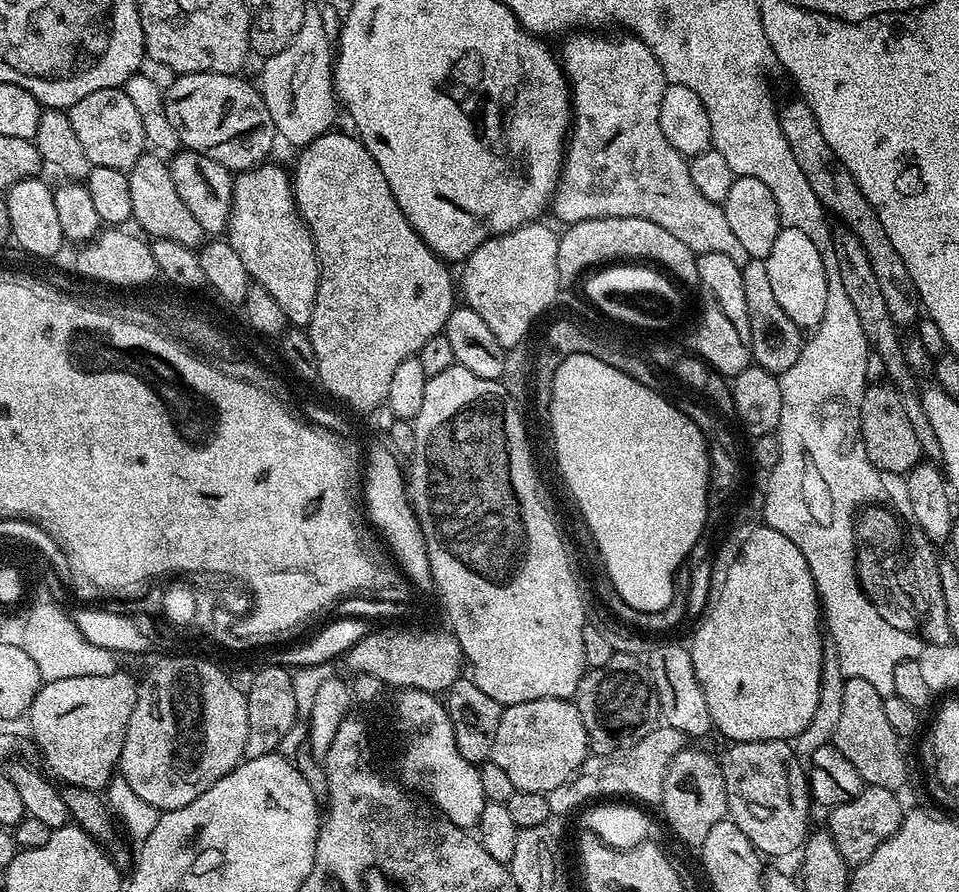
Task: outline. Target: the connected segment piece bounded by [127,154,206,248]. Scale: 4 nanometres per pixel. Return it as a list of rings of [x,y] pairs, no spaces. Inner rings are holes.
[[[145,154],[138,158],[138,162],[134,162],[132,168],[128,169],[132,220],[141,228],[139,229],[141,233],[149,232],[149,234],[144,233],[149,237],[181,244],[187,248],[196,248],[205,239],[206,234],[202,226],[198,226],[194,214],[190,214],[186,202],[182,202],[178,190],[174,190],[174,178],[170,174],[168,165],[169,161],[163,155]]]

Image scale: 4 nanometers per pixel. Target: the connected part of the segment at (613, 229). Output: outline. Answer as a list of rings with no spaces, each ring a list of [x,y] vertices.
[[[590,218],[569,224],[563,231],[558,236],[558,278],[561,285],[568,286],[576,279],[579,281],[589,270],[612,266],[617,262],[643,262],[648,266],[659,266],[681,285],[696,286],[700,283],[697,253],[674,238],[674,234],[662,230],[662,226],[646,222],[646,218]]]

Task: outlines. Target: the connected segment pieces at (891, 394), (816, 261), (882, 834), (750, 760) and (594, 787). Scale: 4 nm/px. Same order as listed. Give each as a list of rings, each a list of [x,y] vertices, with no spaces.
[[[872,382],[864,389],[860,411],[862,442],[866,446],[869,462],[880,469],[881,473],[907,474],[914,465],[921,463],[920,443],[914,435],[914,426],[910,426],[910,418],[906,418],[906,406],[902,406],[900,392],[891,383],[883,383]]]
[[[781,227],[764,261],[774,298],[786,311],[786,316],[801,328],[815,328],[819,325],[826,310],[828,276],[818,248],[810,236],[797,228]]]
[[[869,784],[857,796],[850,798],[850,802],[837,804],[827,813],[826,830],[834,838],[838,854],[842,854],[849,866],[866,862],[866,858],[870,858],[870,854],[874,854],[874,850],[878,850],[878,846],[882,846],[882,842],[886,842],[886,838],[898,830],[906,811],[905,805],[900,805],[898,797],[896,792]]]
[[[759,740],[758,742],[732,742],[727,745],[724,756],[719,757],[720,769],[722,770],[722,782],[726,782],[726,798],[728,799],[728,816],[750,838],[750,842],[756,851],[768,856],[788,856],[791,852],[799,853],[803,849],[804,841],[808,839],[810,825],[808,825],[808,804],[810,805],[810,793],[808,790],[808,778],[806,769],[798,764],[793,745],[787,740]]]
[[[658,726],[653,732],[646,734],[646,738],[638,741],[633,748],[617,755],[589,755],[571,780],[567,780],[562,786],[546,793],[552,816],[558,818],[558,816],[566,815],[567,812],[574,811],[575,813],[577,809],[589,802],[596,802],[601,798],[624,798],[626,797],[624,795],[633,796],[631,798],[633,801],[644,806],[659,805],[666,770],[674,754],[681,752],[685,746],[686,738],[681,732],[667,726]]]

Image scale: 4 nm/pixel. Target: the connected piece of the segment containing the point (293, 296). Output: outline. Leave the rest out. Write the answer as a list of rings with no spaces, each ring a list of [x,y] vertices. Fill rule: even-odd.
[[[273,162],[257,164],[241,172],[232,181],[232,213],[228,216],[226,239],[246,265],[249,277],[274,296],[278,306],[288,319],[289,325],[307,326],[314,314],[314,302],[320,281],[320,263],[316,260],[316,244],[312,240],[306,222],[296,209],[292,193],[292,177],[289,169],[279,168]]]

